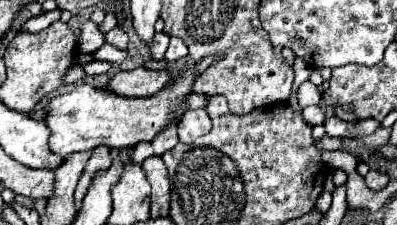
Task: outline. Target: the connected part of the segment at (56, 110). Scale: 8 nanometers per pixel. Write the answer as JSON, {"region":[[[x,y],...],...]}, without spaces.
{"region":[[[206,57],[200,65],[194,65],[192,69],[180,73],[170,87],[162,89],[158,97],[124,97],[116,95],[104,89],[96,89],[90,85],[78,85],[70,93],[58,95],[46,103],[46,117],[44,123],[50,129],[50,151],[66,157],[76,151],[90,151],[94,145],[110,145],[110,149],[126,147],[126,145],[136,145],[140,141],[152,141],[154,135],[164,129],[172,119],[176,119],[182,111],[182,103],[186,95],[192,91],[192,83],[196,75],[206,69],[214,57]]]}

